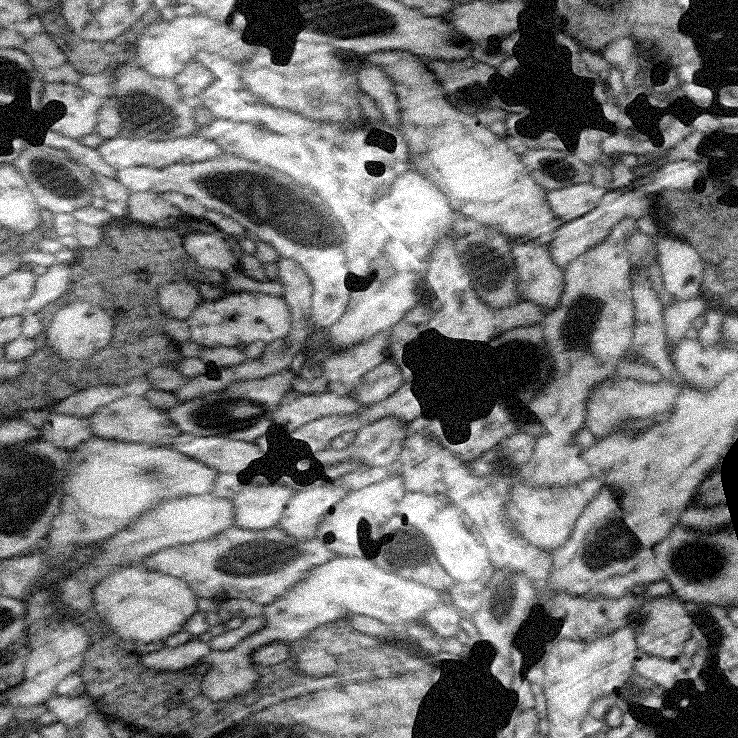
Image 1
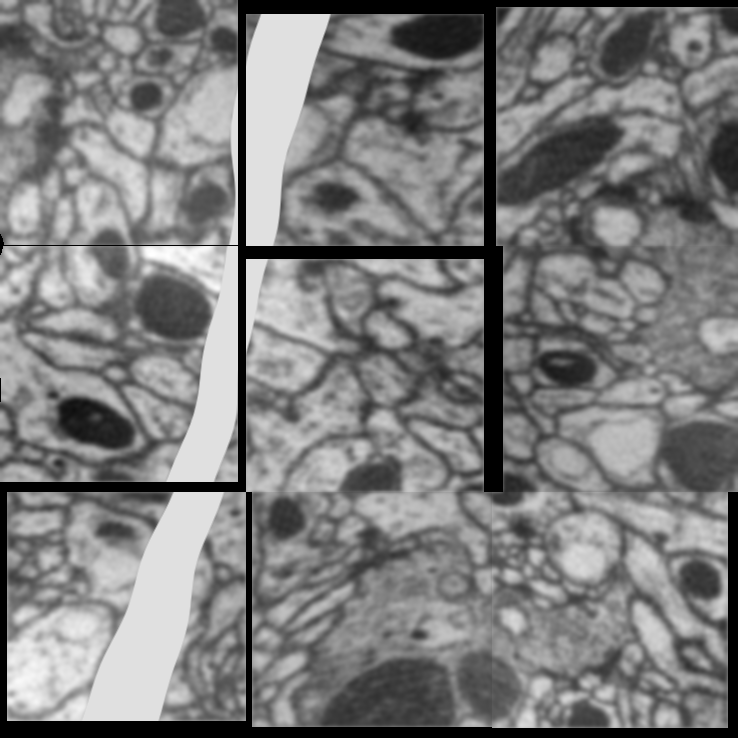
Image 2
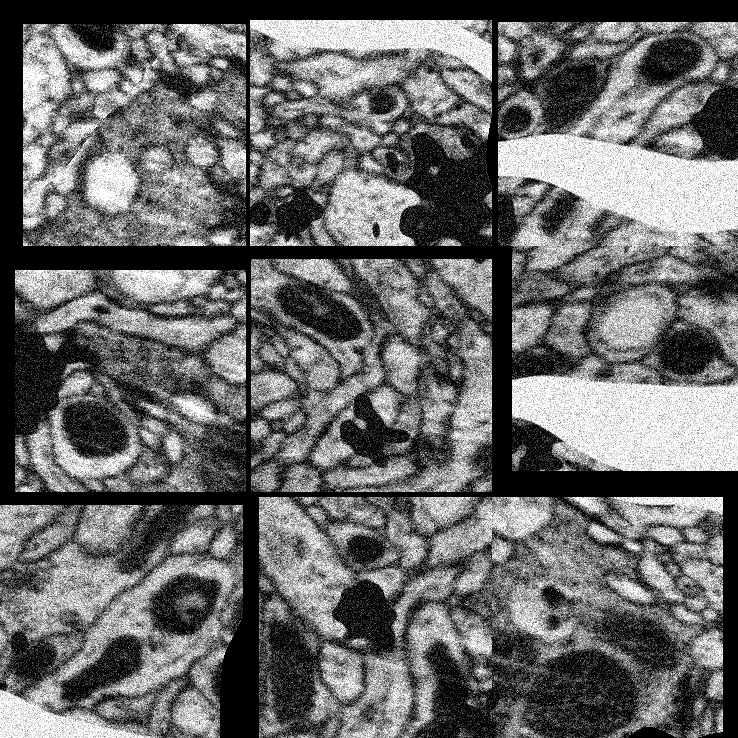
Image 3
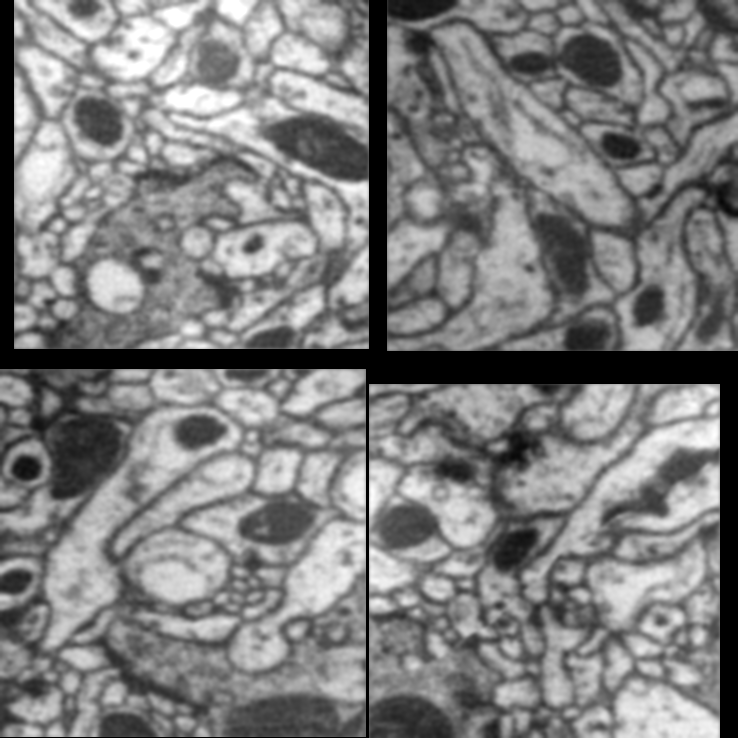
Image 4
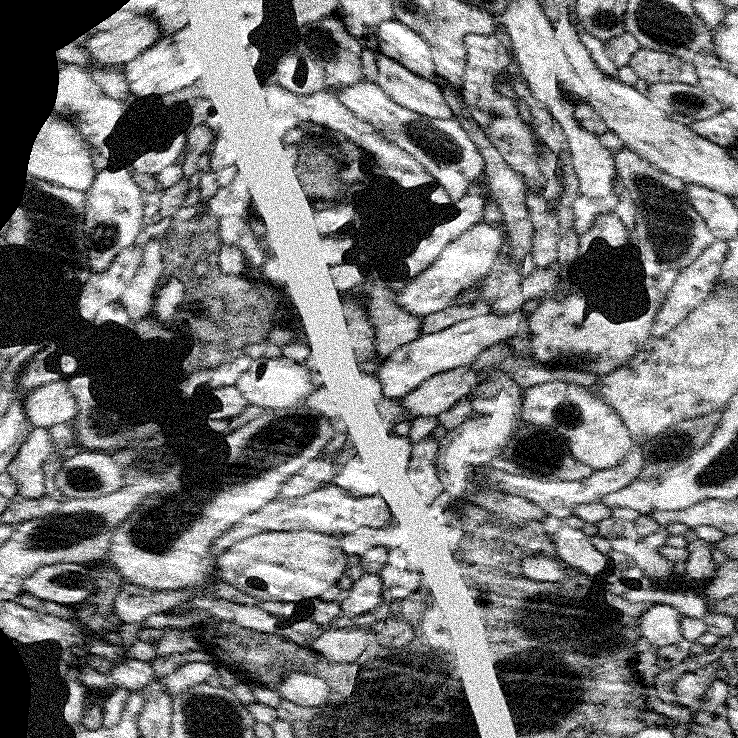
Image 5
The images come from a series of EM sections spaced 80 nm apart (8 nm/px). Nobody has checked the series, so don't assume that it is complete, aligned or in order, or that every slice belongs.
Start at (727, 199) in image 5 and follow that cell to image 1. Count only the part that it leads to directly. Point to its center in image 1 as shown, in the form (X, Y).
(542, 281)

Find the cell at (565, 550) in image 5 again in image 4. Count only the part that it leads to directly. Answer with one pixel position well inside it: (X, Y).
(434, 642)

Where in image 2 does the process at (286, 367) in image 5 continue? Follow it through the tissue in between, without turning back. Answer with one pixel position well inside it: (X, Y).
(641, 391)

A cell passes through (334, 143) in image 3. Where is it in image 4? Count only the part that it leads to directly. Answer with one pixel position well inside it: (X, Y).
(588, 673)

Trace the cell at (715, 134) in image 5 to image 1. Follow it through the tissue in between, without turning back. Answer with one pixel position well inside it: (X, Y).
(573, 203)

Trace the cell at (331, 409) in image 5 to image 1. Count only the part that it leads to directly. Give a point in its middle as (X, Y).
(232, 457)

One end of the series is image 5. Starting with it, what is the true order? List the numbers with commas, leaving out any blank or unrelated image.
5, 3, 4, 1, 2

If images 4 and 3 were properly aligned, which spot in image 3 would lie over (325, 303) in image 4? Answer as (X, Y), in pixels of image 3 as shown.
(316, 450)

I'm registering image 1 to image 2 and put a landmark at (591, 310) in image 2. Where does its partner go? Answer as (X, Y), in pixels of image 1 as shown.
(231, 345)

